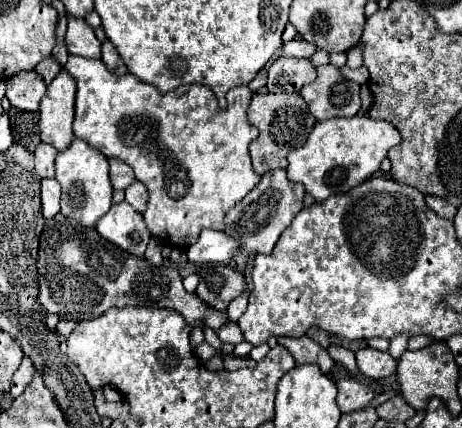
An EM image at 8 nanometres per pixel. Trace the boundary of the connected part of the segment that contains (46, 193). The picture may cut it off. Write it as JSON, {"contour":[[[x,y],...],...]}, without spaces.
{"contour":[[[42,179],[42,213],[52,219],[60,211],[60,187],[56,179]]]}

